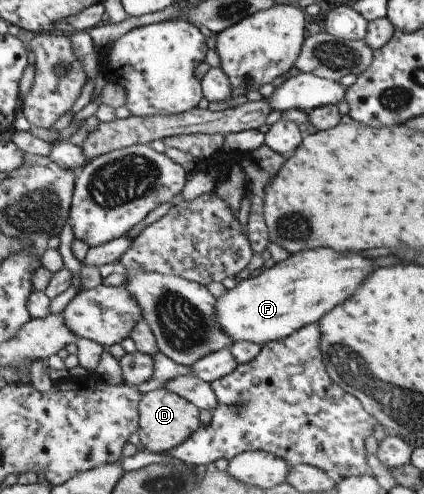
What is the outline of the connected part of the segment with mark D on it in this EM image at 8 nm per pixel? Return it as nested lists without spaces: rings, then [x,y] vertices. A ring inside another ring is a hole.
[[[167,387],[144,394],[143,400],[140,401],[139,449],[150,451],[152,454],[166,454],[184,444],[184,441],[190,439],[202,426],[200,410],[187,398],[180,397]]]

